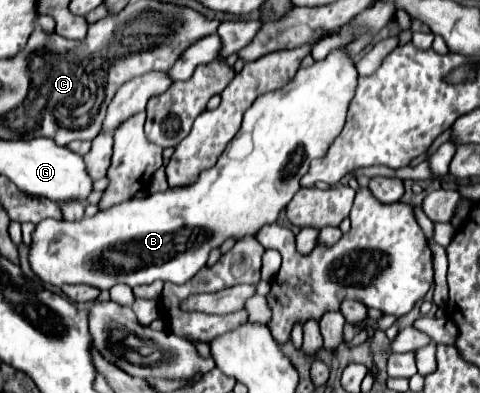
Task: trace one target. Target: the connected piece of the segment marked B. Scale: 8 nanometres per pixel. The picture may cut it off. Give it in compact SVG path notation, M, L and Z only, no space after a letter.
M332 50L324 60L318 60L314 62L310 68L300 68L298 74L294 76L294 80L290 82L290 86L284 86L280 90L274 90L274 92L268 92L268 94L262 94L244 114L244 122L242 122L242 128L240 132L232 138L232 142L226 146L226 150L220 154L218 162L204 170L198 180L194 184L188 184L188 186L180 186L180 188L168 188L166 192L158 192L158 194L150 194L148 198L144 200L138 200L138 198L132 198L132 200L126 200L122 204L116 204L108 210L102 210L98 212L96 216L92 218L82 218L80 222L68 222L68 220L42 220L36 230L34 230L34 236L32 236L32 246L30 246L30 266L32 270L36 272L36 276L46 282L46 284L52 284L52 286L62 286L62 284L88 284L88 286L94 286L94 288L112 288L114 284L128 284L130 288L134 286L140 286L140 284L152 284L156 280L162 280L162 282L172 282L172 284L184 284L188 282L190 278L194 278L194 274L198 274L198 270L202 270L208 262L208 254L214 250L214 248L220 248L228 238L234 238L234 240L242 240L244 236L256 236L258 230L266 224L276 224L278 218L280 218L280 212L286 210L286 206L290 204L290 200L294 198L294 194L300 190L300 178L308 172L310 168L310 162L316 160L316 158L322 158L326 156L326 150L330 148L330 142L342 132L342 126L344 126L344 118L346 118L346 110L348 110L348 104L354 96L354 88L356 88L356 80L358 80L358 72L356 72L356 66L354 66L354 60L352 56L346 52L346 50Z

